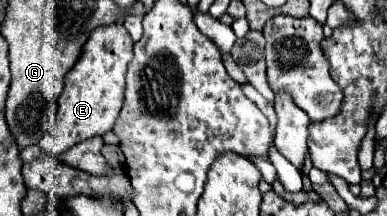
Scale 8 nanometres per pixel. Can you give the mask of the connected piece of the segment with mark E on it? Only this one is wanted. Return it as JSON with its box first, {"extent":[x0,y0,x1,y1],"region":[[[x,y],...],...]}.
{"extent":[41,26,133,154],"region":[[[101,26],[93,30],[89,42],[83,48],[81,60],[67,72],[65,90],[59,98],[59,110],[53,128],[43,136],[41,150],[47,154],[63,154],[71,146],[103,136],[117,120],[125,90],[127,64],[133,58],[133,42],[125,26]]]}

